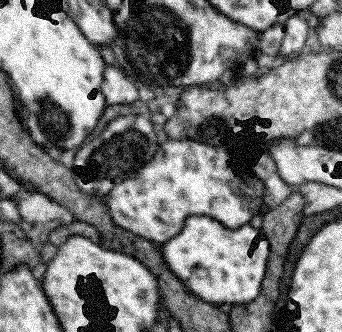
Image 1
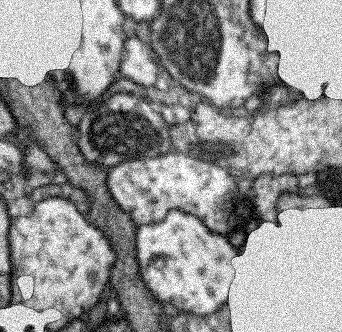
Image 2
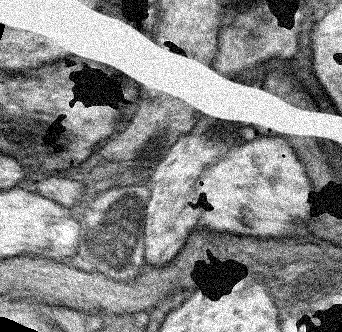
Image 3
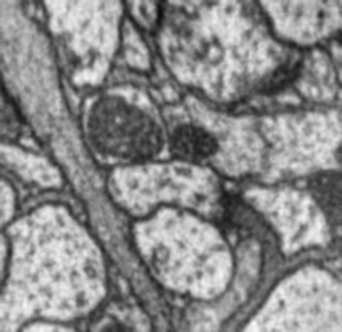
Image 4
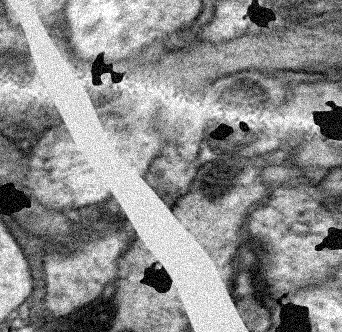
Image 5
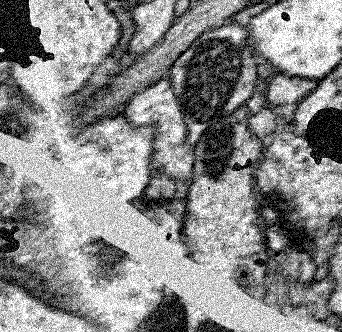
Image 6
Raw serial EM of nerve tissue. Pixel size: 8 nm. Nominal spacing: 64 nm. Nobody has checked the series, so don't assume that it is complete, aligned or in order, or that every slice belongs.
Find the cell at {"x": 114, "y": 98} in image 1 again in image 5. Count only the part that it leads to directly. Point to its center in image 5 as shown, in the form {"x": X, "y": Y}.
{"x": 315, "y": 150}

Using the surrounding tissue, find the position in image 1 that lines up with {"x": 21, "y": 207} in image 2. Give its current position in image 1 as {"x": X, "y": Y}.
{"x": 44, "y": 256}

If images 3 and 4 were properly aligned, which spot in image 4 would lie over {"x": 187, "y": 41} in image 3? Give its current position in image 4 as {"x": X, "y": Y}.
{"x": 275, "y": 152}

